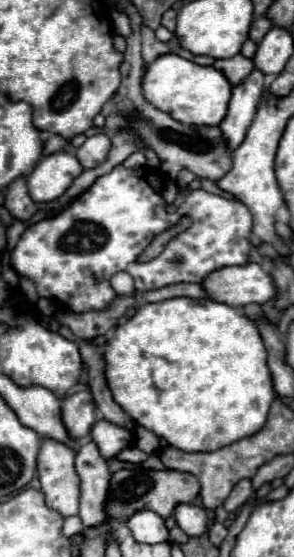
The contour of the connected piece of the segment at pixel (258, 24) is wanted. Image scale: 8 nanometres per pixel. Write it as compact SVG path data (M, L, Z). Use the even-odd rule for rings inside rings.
M260 17L260 19L254 19L252 27L250 27L250 41L254 41L256 45L262 41L262 37L268 33L268 29L272 27L272 23L266 19L266 17Z

